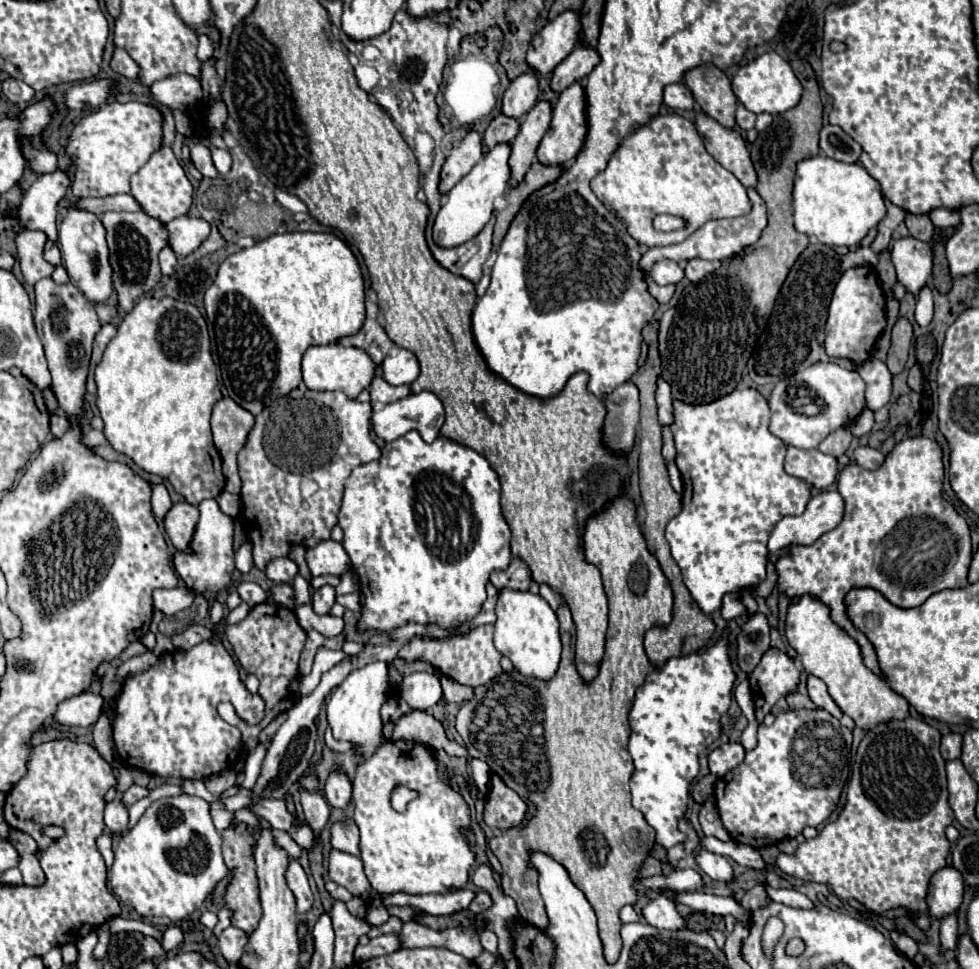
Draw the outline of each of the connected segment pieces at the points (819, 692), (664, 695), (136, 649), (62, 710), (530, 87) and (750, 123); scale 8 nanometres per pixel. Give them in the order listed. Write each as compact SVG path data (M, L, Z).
M808 674L808 680L806 680L806 686L808 686L808 694L810 694L810 700L818 706L818 708L822 708L822 710L826 710L826 712L830 712L834 718L840 718L842 716L842 710L836 706L836 702L828 696L828 690L826 690L826 684L820 680L820 678L816 678L816 676L812 676L812 674Z
M724 628L720 638L702 652L670 658L662 668L652 670L636 690L628 714L632 730L628 752L634 760L632 806L644 814L644 820L656 830L656 842L664 848L688 840L678 830L678 818L688 808L690 784L700 772L698 756L720 736L720 716L728 712L732 700L736 674L730 662L728 634L730 630Z
M136 640L136 642L130 642L130 644L128 644L128 648L118 656L118 660L120 660L120 662L126 662L128 658L138 656L138 654L144 654L146 650L148 650L148 648L146 648L142 642L138 642L138 640Z
M82 692L68 700L62 700L56 708L56 722L62 726L92 726L102 712L102 696L96 692Z
M524 72L510 82L502 98L502 114L512 118L522 118L538 98L538 74Z
M738 102L738 110L736 110L736 124L742 128L742 130L750 130L754 128L754 122L756 122L756 114L746 110L740 102Z

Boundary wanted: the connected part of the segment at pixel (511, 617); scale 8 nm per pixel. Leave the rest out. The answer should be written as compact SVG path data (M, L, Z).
M502 588L496 602L496 622L494 622L494 646L500 654L508 656L518 672L524 676L534 676L540 680L550 680L558 670L560 662L560 624L556 612L550 604L532 592L520 592Z

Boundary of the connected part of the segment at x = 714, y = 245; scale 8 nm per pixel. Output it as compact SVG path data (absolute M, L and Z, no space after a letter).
M748 188L748 196L752 200L752 210L746 216L738 216L738 218L720 218L720 220L710 220L706 222L700 230L696 230L692 236L688 236L684 242L680 244L672 244L666 248L648 248L642 252L642 258L638 262L642 272L648 272L652 268L654 262L658 262L660 258L670 258L670 260L692 260L692 258L704 258L704 260L726 260L732 258L736 254L740 254L744 248L752 246L758 242L762 230L767 225L767 208L764 200L760 198L760 194L754 188Z

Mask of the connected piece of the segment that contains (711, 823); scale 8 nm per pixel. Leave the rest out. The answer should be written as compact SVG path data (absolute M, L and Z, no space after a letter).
M710 798L706 804L702 804L700 814L698 814L698 820L700 820L702 832L706 836L716 836L718 840L724 840L724 842L730 840L730 834L724 830L722 822L720 822L720 816L718 816L718 810L716 810L716 804L714 804L714 798Z

